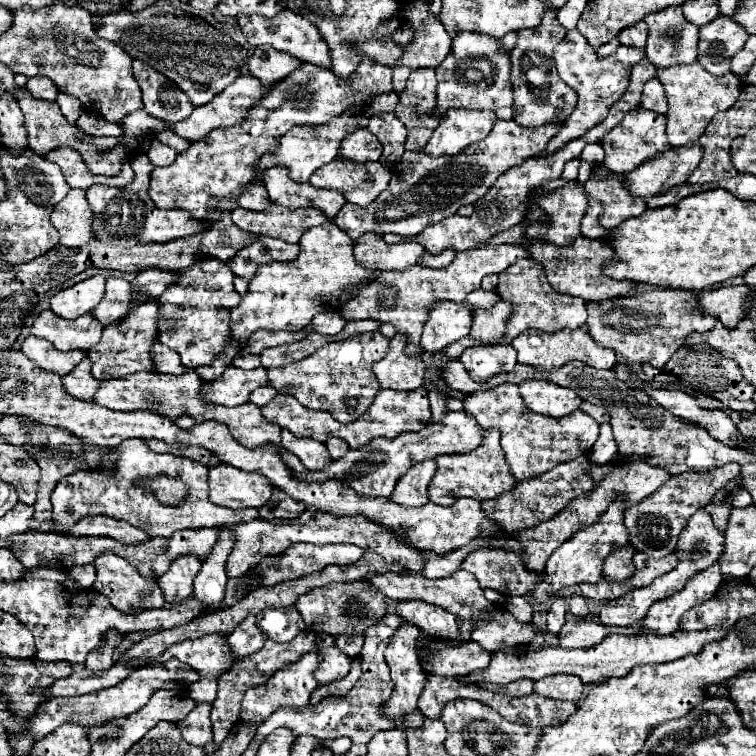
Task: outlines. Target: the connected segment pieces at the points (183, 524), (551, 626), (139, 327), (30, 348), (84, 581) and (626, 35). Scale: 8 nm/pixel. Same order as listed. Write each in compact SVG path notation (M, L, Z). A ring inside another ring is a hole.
M126 439L118 445L118 467L114 473L100 471L76 471L58 481L52 491L52 521L56 523L58 533L68 533L70 527L84 517L90 515L106 515L114 519L122 519L132 523L138 529L144 529L150 537L172 537L174 531L180 529L196 529L196 527L218 527L218 525L234 525L248 523L248 519L258 517L258 509L232 511L228 507L220 507L210 503L208 499L208 467L196 463L186 457L176 455L160 455L148 449L144 439ZM146 475L172 475L188 483L188 497L180 507L162 505L148 487L134 485L136 479Z
M556 597L550 611L548 611L548 621L546 621L546 631L550 635L558 635L562 625L564 625L564 615L566 615L566 599Z
M156 301L138 303L122 323L104 327L104 335L102 335L100 343L96 347L92 347L92 353L88 351L88 359L92 359L94 379L106 381L106 379L128 377L138 371L154 371L154 361L152 361L150 353L152 353L152 343L156 341L156 335L158 335L158 329L156 329L158 309L160 309L160 305Z
M28 335L22 341L20 351L36 361L38 367L42 367L44 371L52 371L58 375L68 375L86 357L86 353L80 351L56 351L52 343L48 343L46 339L36 339L34 335Z
M80 565L80 567L68 569L70 579L76 581L82 589L90 589L90 587L92 587L92 583L94 583L94 579L96 579L94 573L96 573L96 571L94 571L92 565Z
M640 21L640 23L636 23L636 25L628 27L628 29L624 29L624 31L618 35L618 39L620 39L622 45L640 47L640 49L646 47L646 37L648 37L648 27L646 27L644 21Z

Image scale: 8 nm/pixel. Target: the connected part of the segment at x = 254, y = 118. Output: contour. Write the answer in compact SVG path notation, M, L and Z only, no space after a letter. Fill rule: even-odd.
M364 59L364 63L360 63L360 67L346 79L334 75L330 69L304 63L300 69L292 71L292 75L276 83L276 87L250 109L244 123L230 129L214 129L200 141L190 143L188 151L178 153L172 165L156 167L150 177L150 197L158 209L184 209L196 219L204 219L208 213L206 205L212 197L218 201L234 201L244 189L256 183L254 161L274 149L286 131L296 125L322 125L332 117L338 117L348 107L342 105L344 97L360 101L390 91L392 69L372 63L372 59Z

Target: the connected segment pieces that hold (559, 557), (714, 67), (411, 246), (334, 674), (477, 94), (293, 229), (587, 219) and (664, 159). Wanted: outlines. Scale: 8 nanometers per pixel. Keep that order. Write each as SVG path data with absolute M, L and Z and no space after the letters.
M622 499L612 503L608 507L608 511L600 517L598 523L578 531L576 535L572 535L572 539L568 539L566 543L562 543L548 559L546 563L546 571L544 577L540 579L540 583L532 589L532 599L534 603L546 603L550 597L554 597L558 593L558 589L562 587L570 587L570 585L578 585L578 583L596 583L602 577L602 563L606 559L606 555L610 551L616 551L618 547L628 545L628 531L624 527L624 513L622 513Z
M718 15L712 23L700 27L698 61L712 75L724 75L730 71L732 55L744 47L748 37L740 23Z
M362 235L354 243L354 257L360 265L368 269L388 271L388 269L408 269L410 265L416 265L420 255L424 253L424 247L416 241L404 241L398 245L388 245L380 235Z
M338 647L318 649L318 669L314 673L318 685L342 679L350 671L350 659Z
M462 31L452 39L450 55L436 67L438 79L438 109L436 117L442 117L450 107L464 109L488 109L512 107L512 83L510 83L510 53L504 49L502 39L488 39L488 35L476 35L474 31Z
M270 205L266 211L244 211L236 209L232 211L232 221L248 233L256 235L268 235L282 239L286 243L298 243L300 235L308 231L314 225L326 223L328 219L318 209L284 209L280 205Z
M588 197L588 211L584 213L582 219L582 235L588 239L604 239L608 231L600 225L598 215L602 215L602 205L596 203L596 199Z
M690 143L684 147L672 147L670 151L658 155L650 163L640 165L636 171L626 173L628 189L634 197L650 199L658 193L666 193L668 189L688 181L690 173L702 161L702 147L698 143Z

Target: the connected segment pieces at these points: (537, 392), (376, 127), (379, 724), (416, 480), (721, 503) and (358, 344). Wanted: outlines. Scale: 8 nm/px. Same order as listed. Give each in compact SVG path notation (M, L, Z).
M528 379L520 385L520 395L526 403L528 411L550 415L550 417L564 417L580 407L580 397L572 389L564 389L550 381L536 381Z
M382 113L374 115L368 123L368 129L378 137L378 141L384 147L384 155L404 155L404 143L406 143L406 127L400 123L400 119L394 113Z
M396 613L384 615L380 623L374 623L366 631L366 641L360 651L360 663L362 663L362 677L354 683L354 687L348 691L348 695L338 697L338 699L324 699L316 707L306 707L306 709L280 709L270 717L270 725L264 723L258 729L276 729L276 727L288 727L294 731L294 735L312 735L318 737L320 741L332 741L338 737L350 737L352 743L368 743L376 731L392 729L392 721L380 711L380 707L390 699L392 693L392 679L390 679L390 669L384 661L384 649L388 647L390 637L394 631L402 625L402 619Z
M434 459L416 463L416 465L396 483L396 489L394 489L392 497L390 497L392 503L404 505L404 507L420 507L420 505L428 503L426 487L428 487L430 479L434 477L434 471L436 471Z
M740 477L732 479L732 481L730 481L730 483L724 487L724 489L720 489L720 491L716 493L716 497L712 499L712 503L704 507L704 511L712 515L714 525L716 525L716 527L718 527L722 533L726 531L728 515L730 515L730 511L732 511L732 495L734 495L734 493L736 493L740 487L742 487Z
M379 331L356 335L346 341L334 341L312 353L308 359L290 363L286 367L268 369L268 385L282 395L296 397L304 407L324 409L340 423L352 423L374 401L378 393L378 381L372 375L372 363L380 361L388 353L390 339Z

